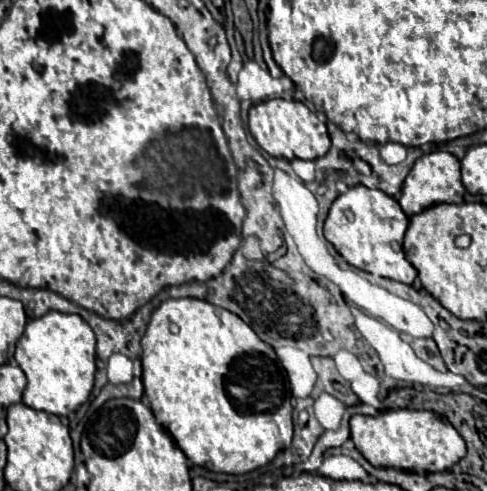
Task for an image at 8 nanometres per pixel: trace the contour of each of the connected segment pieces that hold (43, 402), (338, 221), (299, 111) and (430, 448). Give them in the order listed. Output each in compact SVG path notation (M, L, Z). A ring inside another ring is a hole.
M50 310L44 316L30 320L16 344L14 358L28 378L22 402L34 410L66 416L82 406L93 390L96 336L78 314Z
M358 184L352 186L346 194L340 194L330 206L328 218L324 222L324 236L352 266L382 278L412 284L418 272L406 260L404 252L396 252L402 250L402 245L392 244L404 240L406 228L408 228L408 216L402 212L400 204L392 196L384 194L382 190L370 190Z
M264 100L260 104L254 104L250 108L248 128L258 142L262 150L266 150L270 156L292 160L316 160L324 156L330 150L330 136L326 130L326 124L318 120L318 116L302 102L298 100Z
M384 410L378 416L352 416L350 438L362 456L374 466L398 470L444 472L466 454L466 444L456 428L440 414L430 410Z

